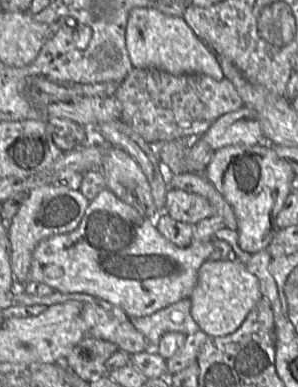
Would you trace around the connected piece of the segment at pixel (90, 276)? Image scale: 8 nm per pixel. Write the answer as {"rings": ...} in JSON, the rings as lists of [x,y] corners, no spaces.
{"rings":[[[108,189],[102,190],[96,195],[89,205],[78,226],[71,232],[48,237],[35,247],[29,270],[27,281],[35,281],[48,285],[54,291],[61,293],[84,293],[111,303],[121,308],[129,317],[146,317],[154,314],[158,310],[174,304],[182,299],[190,298],[197,283],[198,271],[200,267],[209,260],[213,251],[212,241],[192,241],[185,248],[179,248],[165,239],[155,226],[155,220],[141,215],[130,205],[121,201],[113,192]]]}

